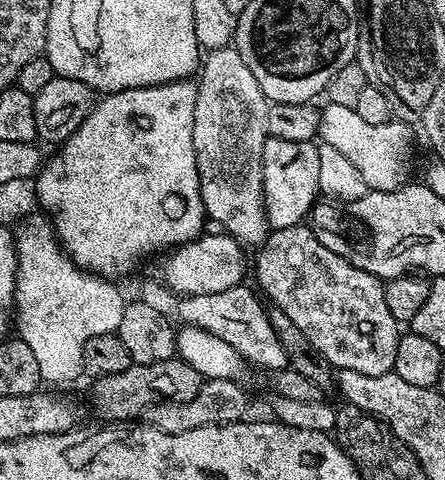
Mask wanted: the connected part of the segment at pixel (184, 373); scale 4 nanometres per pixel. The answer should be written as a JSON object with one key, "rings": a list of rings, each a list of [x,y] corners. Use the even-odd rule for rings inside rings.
{"rings":[[[180,358],[152,362],[151,364],[131,363],[128,370],[120,374],[97,377],[94,384],[94,408],[106,422],[134,422],[154,404],[163,400],[191,400],[202,389],[204,381],[190,364]],[[138,416],[138,418],[137,418]],[[135,419],[135,420],[134,420]]]}

